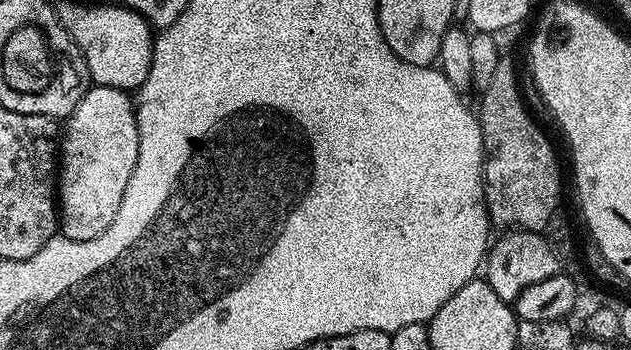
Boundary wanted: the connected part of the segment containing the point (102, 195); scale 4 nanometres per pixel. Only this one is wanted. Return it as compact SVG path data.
M94 85L83 92L82 98L76 103L76 107L70 112L70 116L65 118L64 132L60 137L60 172L56 177L56 200L60 210L60 233L61 236L72 239L73 241L87 241L96 239L112 227L112 221L116 219L116 213L120 211L120 205L124 199L124 193L128 187L129 180L132 179L136 161L138 159L138 115L135 102L131 94L125 89L113 89L103 85Z

